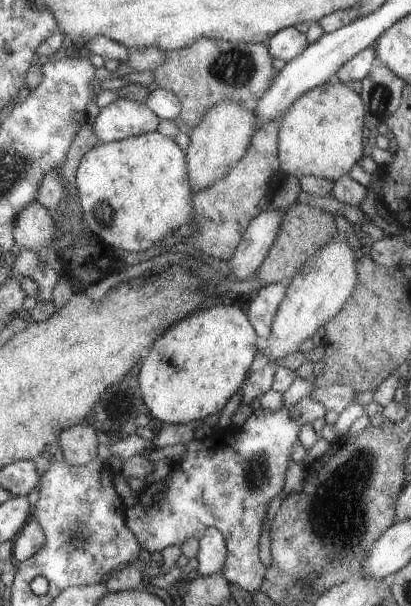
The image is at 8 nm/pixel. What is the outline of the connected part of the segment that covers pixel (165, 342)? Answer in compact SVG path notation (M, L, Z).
M220 302L208 309L195 310L168 327L155 341L149 355L141 363L141 373L138 372L138 386L154 424L179 425L199 419L207 420L220 414L230 397L242 387L243 381L248 377L247 371L250 371L250 365L259 350L258 340L248 315L239 306Z

